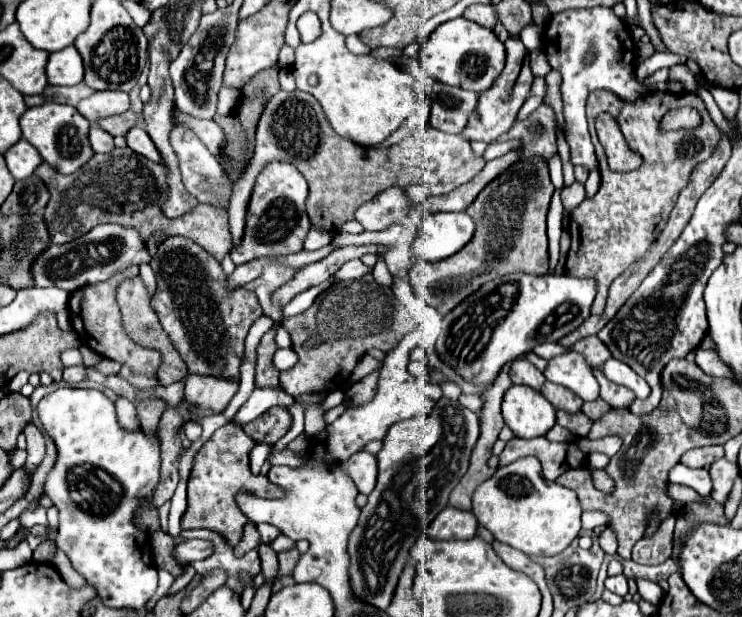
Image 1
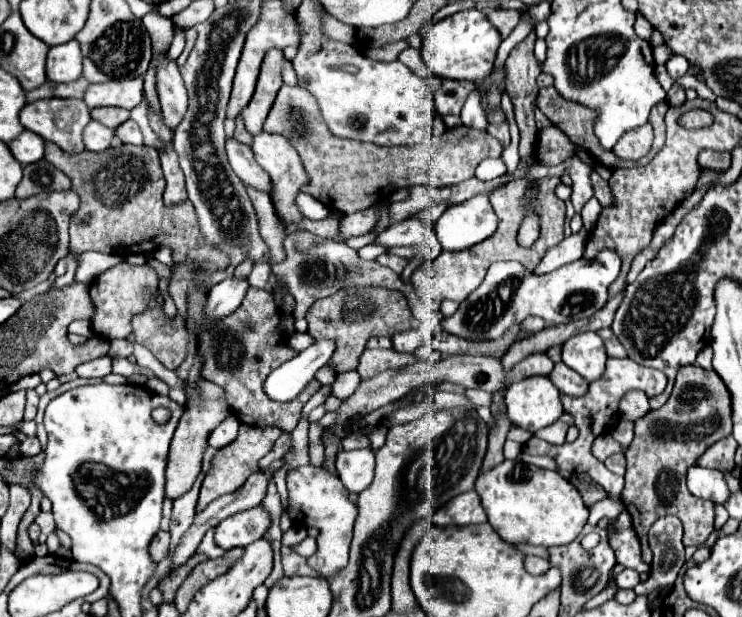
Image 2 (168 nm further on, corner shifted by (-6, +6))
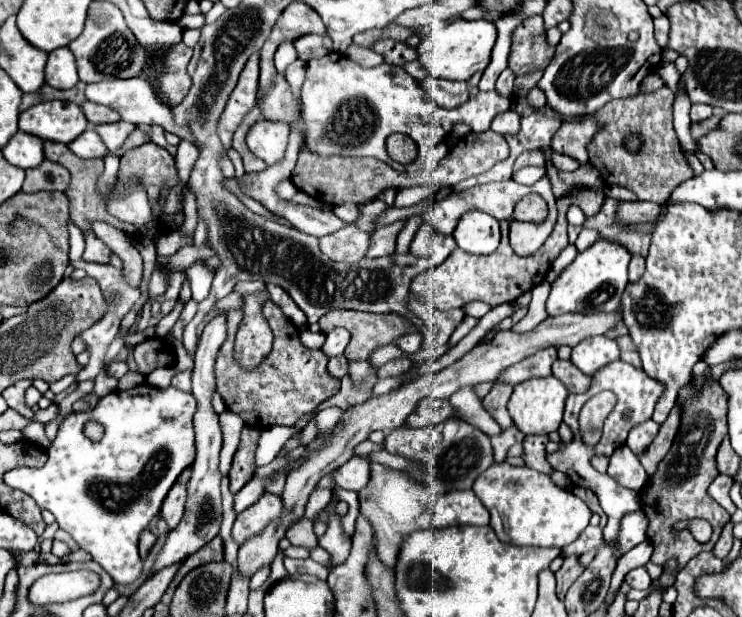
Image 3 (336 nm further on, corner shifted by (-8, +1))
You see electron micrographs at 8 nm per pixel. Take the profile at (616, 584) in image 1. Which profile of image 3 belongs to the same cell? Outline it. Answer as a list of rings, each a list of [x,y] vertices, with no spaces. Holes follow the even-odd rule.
[[[638,567],[638,569],[632,569],[628,575],[626,575],[626,581],[630,583],[632,589],[648,589],[652,579],[646,571],[646,567]]]

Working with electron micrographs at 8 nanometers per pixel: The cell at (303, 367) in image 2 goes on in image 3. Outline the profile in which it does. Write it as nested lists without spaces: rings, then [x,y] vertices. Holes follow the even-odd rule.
[[[336,327],[332,329],[330,333],[326,333],[326,343],[322,347],[322,351],[328,355],[328,357],[336,357],[336,355],[342,355],[346,345],[350,343],[350,335],[344,327]]]

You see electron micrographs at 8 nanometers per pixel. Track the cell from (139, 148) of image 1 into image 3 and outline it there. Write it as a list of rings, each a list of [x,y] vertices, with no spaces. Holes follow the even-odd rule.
[[[116,121],[116,123],[102,123],[102,125],[96,125],[94,127],[96,133],[102,137],[104,145],[114,151],[118,147],[124,145],[126,137],[136,129],[136,125],[132,123],[126,123],[126,121]]]

